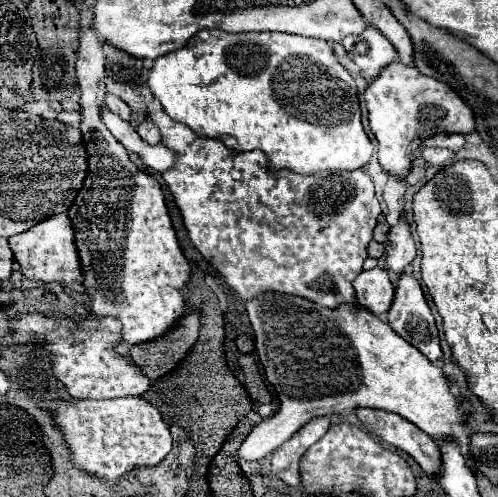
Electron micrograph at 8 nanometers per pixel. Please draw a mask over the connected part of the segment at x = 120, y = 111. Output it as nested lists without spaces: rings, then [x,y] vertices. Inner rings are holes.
[[[105,96],[105,104],[107,104],[107,108],[111,110],[111,112],[115,112],[119,118],[123,118],[123,120],[129,120],[129,114],[131,114],[131,108],[119,98],[119,96]]]

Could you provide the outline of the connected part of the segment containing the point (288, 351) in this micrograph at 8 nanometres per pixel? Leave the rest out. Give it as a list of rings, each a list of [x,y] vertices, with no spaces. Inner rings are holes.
[[[265,294],[261,298],[247,302],[245,306],[255,332],[255,348],[259,360],[265,368],[267,380],[275,386],[279,394],[281,408],[273,418],[263,420],[251,430],[251,434],[243,440],[243,444],[235,452],[239,460],[253,462],[267,458],[277,446],[289,440],[303,424],[307,424],[315,416],[339,414],[345,410],[355,410],[365,406],[397,412],[399,416],[407,418],[417,428],[421,428],[425,434],[429,434],[435,442],[455,440],[457,436],[451,430],[453,424],[459,424],[463,428],[467,426],[469,414],[461,410],[461,402],[451,392],[443,368],[427,360],[415,346],[405,342],[401,336],[395,336],[393,328],[387,322],[379,320],[365,308],[355,310],[351,306],[345,308],[341,306],[337,310],[327,310],[319,304],[287,294]]]

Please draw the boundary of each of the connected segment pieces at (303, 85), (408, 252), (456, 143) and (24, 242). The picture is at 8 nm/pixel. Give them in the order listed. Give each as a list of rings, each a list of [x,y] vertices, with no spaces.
[[[201,30],[185,48],[159,56],[147,80],[163,110],[201,136],[231,136],[225,140],[233,150],[263,150],[271,168],[289,168],[299,174],[319,170],[355,170],[371,160],[373,144],[361,124],[357,84],[341,66],[329,42],[277,32],[227,34],[223,30]]]
[[[401,220],[387,238],[385,248],[385,266],[387,270],[393,270],[397,276],[405,272],[405,266],[411,264],[415,258],[415,244],[409,234],[409,226]]]
[[[435,134],[423,140],[423,146],[437,146],[437,148],[449,148],[449,150],[459,150],[463,144],[465,144],[465,138],[461,134]]]
[[[57,214],[49,220],[43,220],[29,228],[23,234],[9,238],[9,248],[13,250],[13,256],[17,264],[21,266],[21,274],[29,280],[39,282],[59,282],[59,284],[83,284],[83,270],[79,260],[79,250],[75,248],[75,232],[71,226],[69,216]]]

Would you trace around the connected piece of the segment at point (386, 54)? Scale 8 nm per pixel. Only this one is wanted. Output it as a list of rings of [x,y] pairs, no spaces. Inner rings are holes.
[[[367,26],[359,36],[347,36],[343,42],[351,60],[365,72],[365,76],[379,76],[381,68],[399,60],[393,44],[375,28]]]

